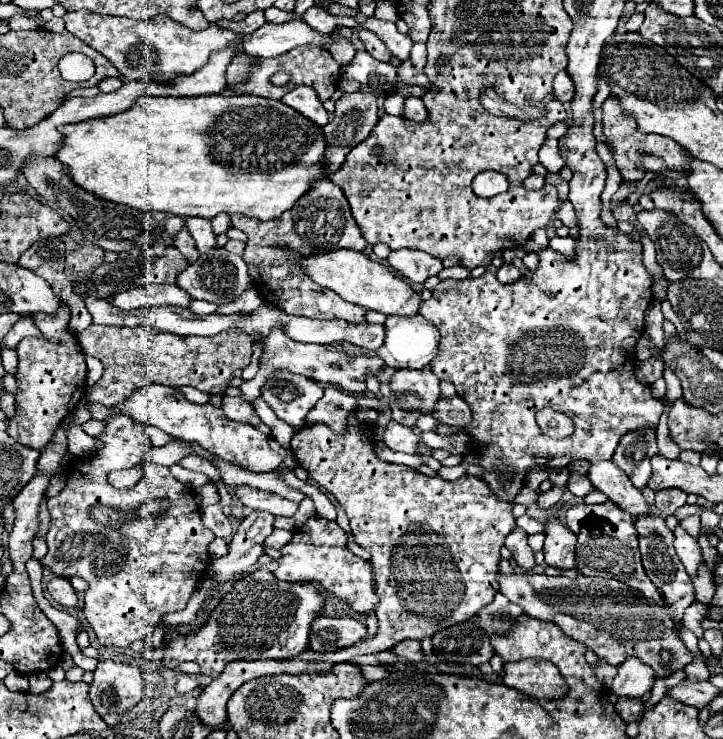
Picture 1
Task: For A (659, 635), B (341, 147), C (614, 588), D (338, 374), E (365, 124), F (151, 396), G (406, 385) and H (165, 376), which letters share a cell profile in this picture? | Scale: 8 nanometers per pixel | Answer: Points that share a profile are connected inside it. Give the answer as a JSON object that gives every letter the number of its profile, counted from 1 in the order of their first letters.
{"A":1,"B":2,"C":1,"D":3,"E":2,"F":4,"G":5,"H":6}

